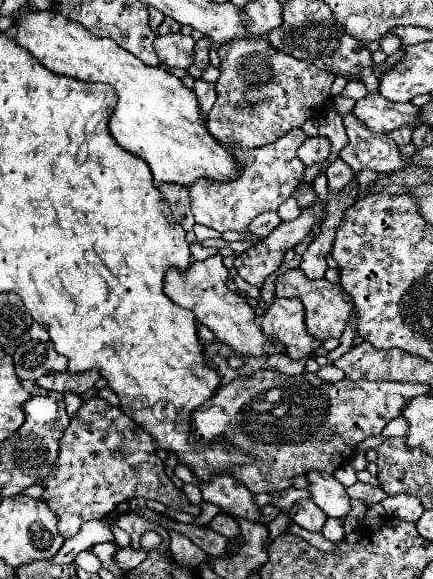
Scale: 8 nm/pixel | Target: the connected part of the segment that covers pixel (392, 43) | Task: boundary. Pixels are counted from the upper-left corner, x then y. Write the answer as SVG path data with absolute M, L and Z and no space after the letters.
M390 31L386 35L382 35L378 39L378 43L380 43L380 51L384 51L386 55L392 55L392 53L396 53L396 51L400 51L404 47L402 39L396 33L390 33Z

